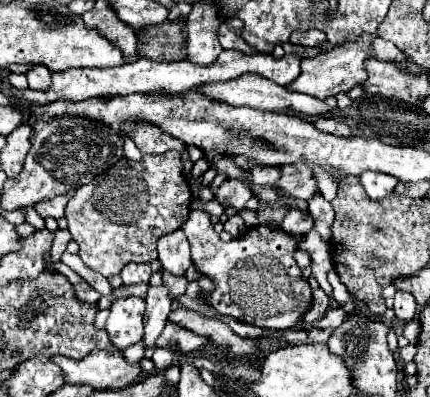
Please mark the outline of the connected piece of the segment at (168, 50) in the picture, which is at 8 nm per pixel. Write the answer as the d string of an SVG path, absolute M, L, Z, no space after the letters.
M164 22L156 26L146 26L138 34L138 56L156 60L156 62L174 62L184 60L182 44L186 42L184 24Z

